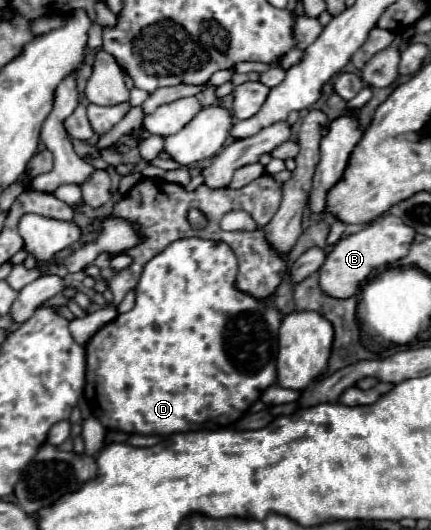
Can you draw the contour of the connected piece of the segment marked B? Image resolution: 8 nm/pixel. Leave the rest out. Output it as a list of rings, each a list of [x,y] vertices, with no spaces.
[[[383,215],[381,219],[365,225],[361,231],[341,239],[333,251],[327,255],[323,267],[319,269],[319,283],[325,295],[337,297],[337,299],[347,299],[353,297],[359,289],[359,285],[375,271],[381,267],[387,267],[399,259],[403,259],[409,251],[409,245],[415,239],[415,229],[405,225],[399,217],[395,215]]]

